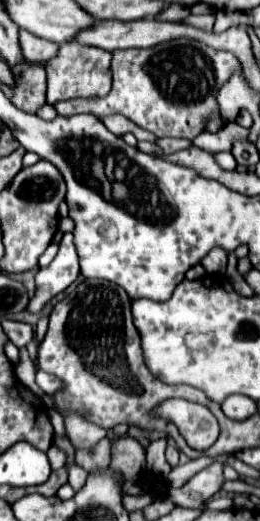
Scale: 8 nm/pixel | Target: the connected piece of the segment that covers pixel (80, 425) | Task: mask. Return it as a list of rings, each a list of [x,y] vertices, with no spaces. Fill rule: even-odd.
[[[75,414],[65,416],[65,428],[67,428],[67,436],[75,448],[93,448],[105,436],[103,428],[99,428]]]

